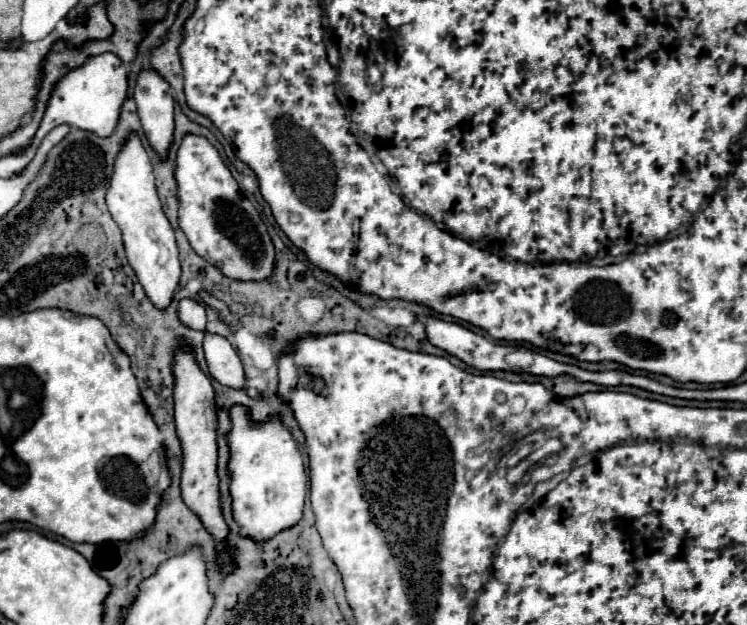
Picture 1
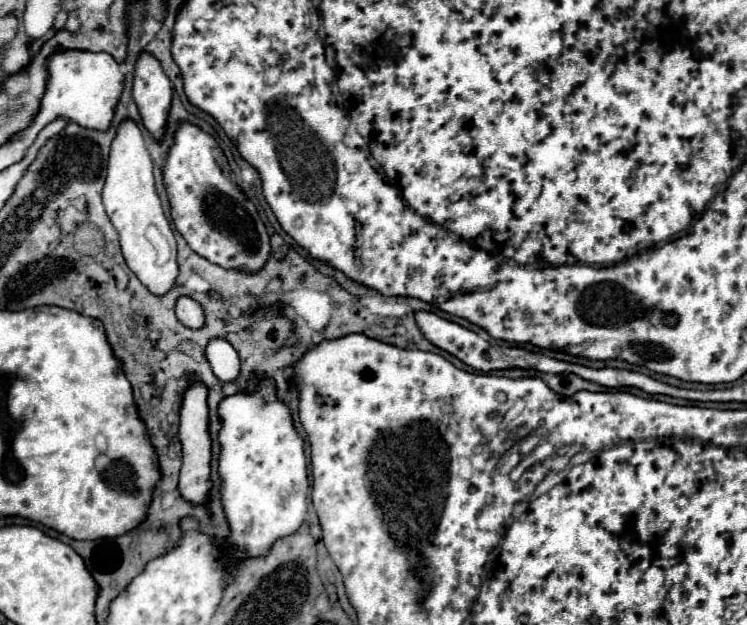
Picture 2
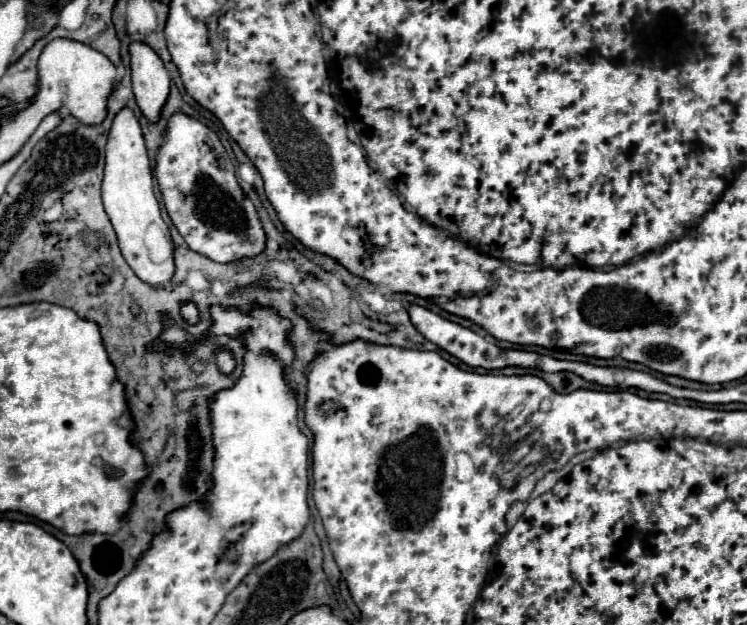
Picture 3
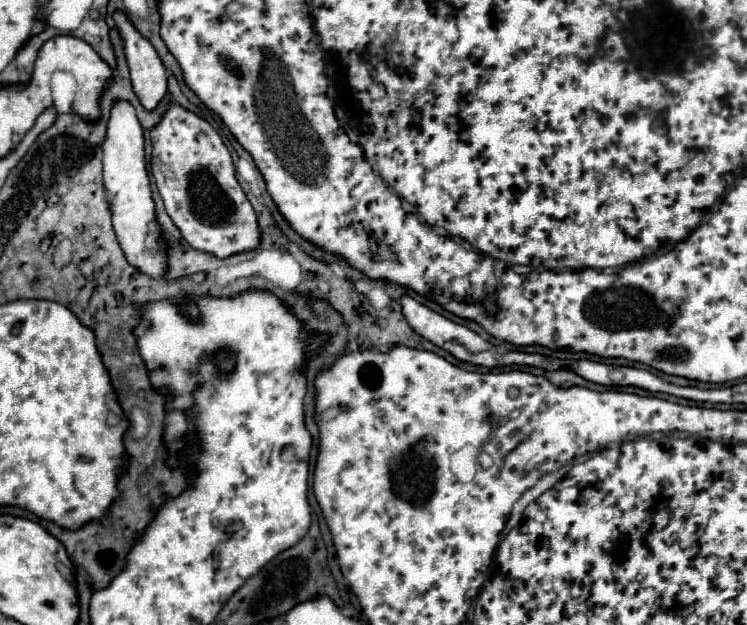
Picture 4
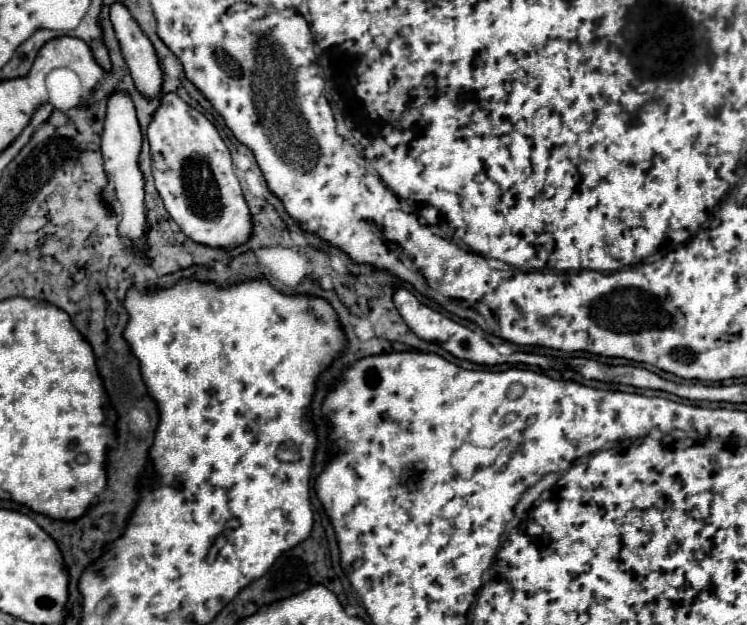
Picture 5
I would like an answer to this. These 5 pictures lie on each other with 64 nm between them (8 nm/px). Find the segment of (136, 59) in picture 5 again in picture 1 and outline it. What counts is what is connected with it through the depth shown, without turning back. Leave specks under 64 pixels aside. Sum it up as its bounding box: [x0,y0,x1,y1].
[134,70,174,156]

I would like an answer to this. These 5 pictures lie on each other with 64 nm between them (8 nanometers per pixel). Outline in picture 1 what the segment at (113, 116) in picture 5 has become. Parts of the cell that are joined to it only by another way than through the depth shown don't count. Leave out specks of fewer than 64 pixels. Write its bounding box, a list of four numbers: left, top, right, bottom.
[106,132,180,308]

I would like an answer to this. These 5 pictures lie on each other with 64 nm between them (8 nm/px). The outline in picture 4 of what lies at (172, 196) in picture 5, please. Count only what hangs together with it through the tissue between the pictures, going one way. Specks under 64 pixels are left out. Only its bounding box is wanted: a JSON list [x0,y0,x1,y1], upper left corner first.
[150,102,260,258]

